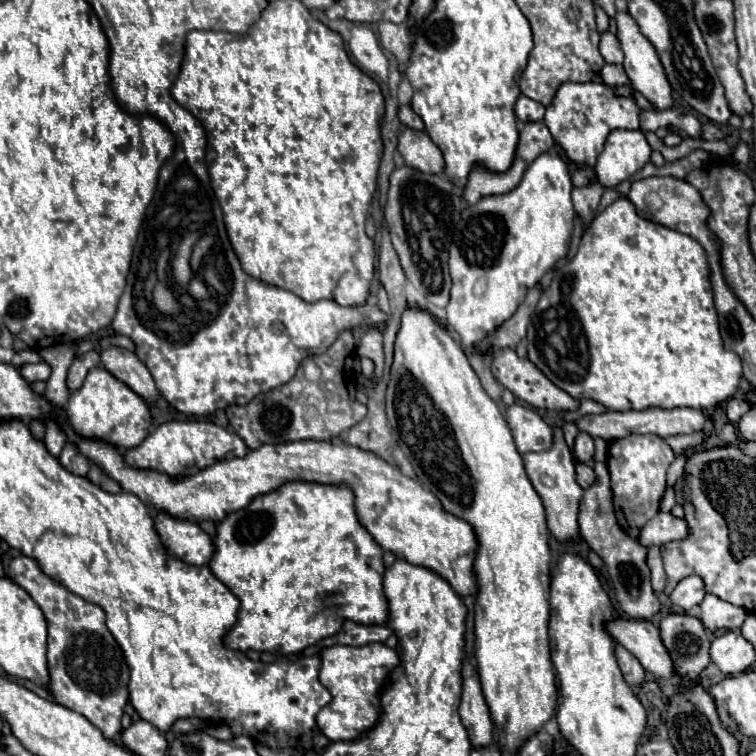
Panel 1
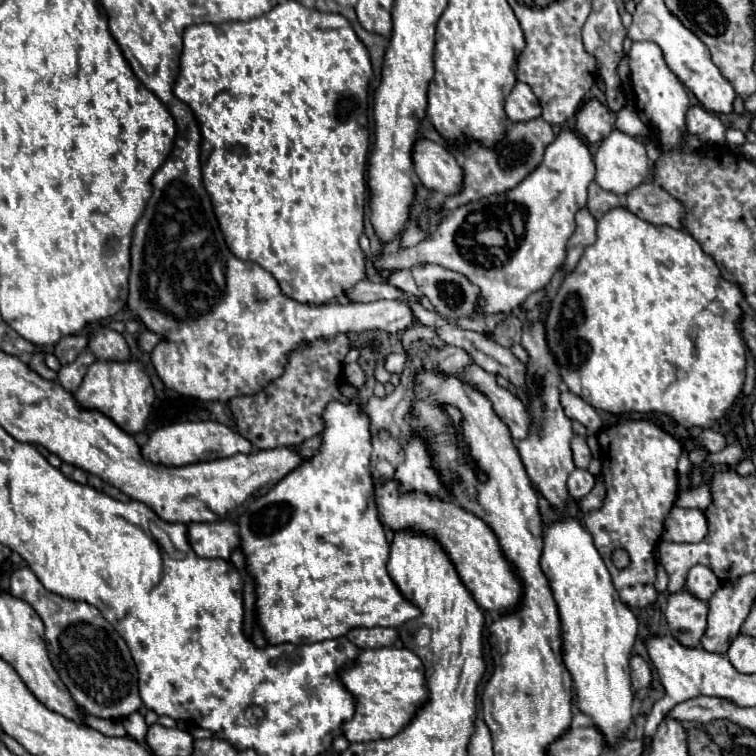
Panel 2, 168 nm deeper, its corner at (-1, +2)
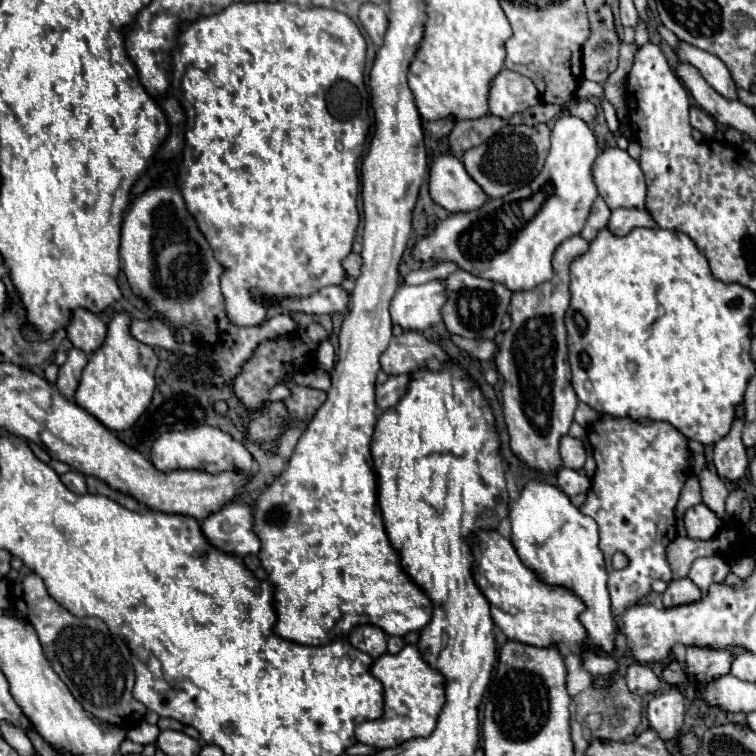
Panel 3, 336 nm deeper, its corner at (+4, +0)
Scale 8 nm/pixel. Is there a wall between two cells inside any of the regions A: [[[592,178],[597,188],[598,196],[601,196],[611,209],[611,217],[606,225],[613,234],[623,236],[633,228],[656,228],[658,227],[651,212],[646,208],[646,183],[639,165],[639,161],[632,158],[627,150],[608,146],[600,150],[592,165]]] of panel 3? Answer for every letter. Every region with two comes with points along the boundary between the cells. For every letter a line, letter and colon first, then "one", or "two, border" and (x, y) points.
A: two, border (645, 207), (622, 206), (616, 207), (612, 211)

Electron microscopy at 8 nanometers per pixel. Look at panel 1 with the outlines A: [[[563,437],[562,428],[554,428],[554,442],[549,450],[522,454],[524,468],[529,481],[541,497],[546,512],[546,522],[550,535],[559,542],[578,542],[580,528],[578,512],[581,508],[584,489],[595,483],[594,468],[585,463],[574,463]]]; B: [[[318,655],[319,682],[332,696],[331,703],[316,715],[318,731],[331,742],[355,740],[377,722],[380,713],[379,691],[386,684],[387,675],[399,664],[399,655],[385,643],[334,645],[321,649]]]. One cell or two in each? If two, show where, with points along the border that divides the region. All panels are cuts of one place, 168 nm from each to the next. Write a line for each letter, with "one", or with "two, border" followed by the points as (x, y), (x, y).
A: two, border (576, 464), (575, 478), (584, 488)
B: one

